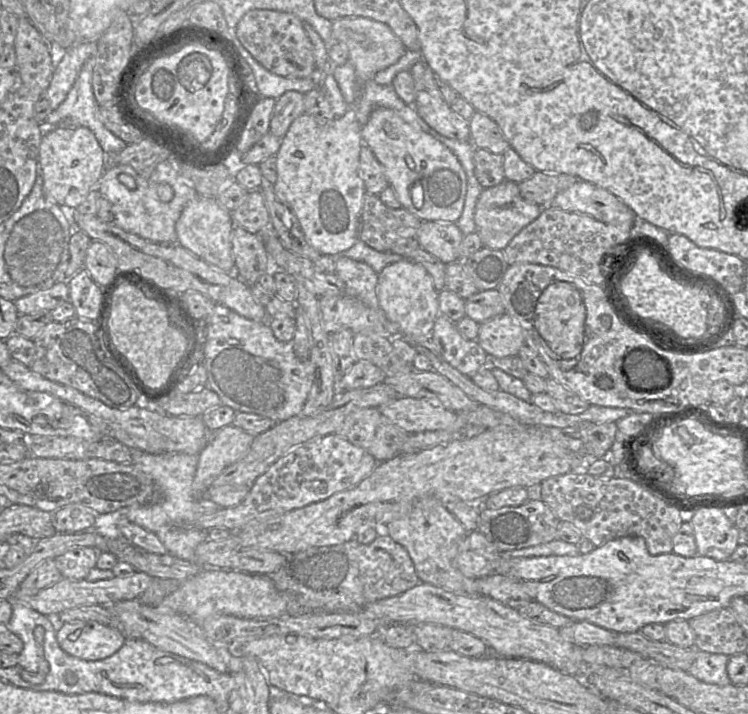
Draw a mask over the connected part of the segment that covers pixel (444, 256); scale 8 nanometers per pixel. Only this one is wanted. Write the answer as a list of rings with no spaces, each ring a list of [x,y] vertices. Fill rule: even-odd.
[[[423,221],[416,234],[419,247],[445,265],[460,260],[459,249],[463,237],[455,223],[437,221]]]

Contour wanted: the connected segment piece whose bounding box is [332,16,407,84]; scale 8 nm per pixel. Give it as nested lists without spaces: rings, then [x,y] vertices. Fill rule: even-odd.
[[[361,16],[337,18],[332,23],[333,36],[349,48],[349,63],[355,70],[357,79],[362,84],[374,80],[375,75],[396,64],[407,48],[402,41],[384,23]]]

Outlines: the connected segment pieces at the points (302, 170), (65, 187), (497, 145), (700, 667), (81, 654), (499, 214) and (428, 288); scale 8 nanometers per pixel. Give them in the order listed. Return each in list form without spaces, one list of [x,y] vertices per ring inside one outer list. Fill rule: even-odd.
[[[361,88],[361,96],[356,100],[356,102],[354,104],[355,104],[355,106],[352,107],[351,109],[349,109],[346,112],[346,114],[344,114],[341,117],[336,117],[335,119],[330,120],[330,121],[318,121],[313,116],[310,116],[310,115],[308,115],[306,113],[301,114],[300,116],[298,116],[291,123],[289,129],[287,130],[287,132],[285,133],[285,135],[282,138],[282,142],[281,142],[281,145],[280,145],[280,148],[279,148],[278,152],[274,156],[275,159],[276,159],[276,172],[277,172],[276,181],[272,185],[274,194],[275,194],[276,198],[277,198],[277,200],[280,201],[282,204],[284,204],[294,214],[294,216],[297,218],[297,220],[299,222],[299,225],[300,225],[300,228],[301,228],[301,230],[303,232],[304,238],[307,241],[307,243],[310,246],[312,246],[314,249],[316,249],[321,255],[341,255],[342,252],[344,252],[344,251],[348,250],[349,248],[351,248],[358,241],[358,229],[359,229],[359,225],[360,225],[361,209],[362,209],[363,199],[364,199],[364,196],[366,194],[364,183],[363,183],[363,181],[361,180],[361,178],[358,175],[359,154],[360,154],[360,150],[361,150],[361,148],[363,146],[363,142],[362,142],[362,139],[361,139],[360,131],[361,131],[361,128],[367,122],[370,113],[376,107],[374,107],[374,104],[372,102],[370,102],[369,100],[366,99],[366,94],[362,94],[362,88]]]
[[[78,127],[75,129],[55,128],[51,131],[44,133],[42,140],[41,140],[41,144],[40,144],[40,149],[39,149],[38,174],[41,174],[43,178],[43,188],[44,188],[44,192],[46,193],[47,197],[59,206],[77,208],[86,199],[89,192],[93,190],[94,188],[96,188],[104,170],[107,167],[107,157],[108,157],[108,154],[101,148],[95,135],[88,128],[85,128],[85,127]]]
[[[476,111],[469,119],[469,129],[470,142],[475,148],[494,154],[502,154],[510,148],[498,124],[482,112]]]
[[[697,651],[687,672],[708,684],[728,685],[732,683],[727,673],[729,658],[725,654]]]
[[[91,620],[59,624],[56,638],[66,653],[87,661],[113,655],[126,641],[121,631]]]
[[[505,180],[497,186],[483,189],[479,195],[475,207],[474,221],[476,232],[484,247],[503,251],[510,241],[545,209],[523,199],[518,184]]]
[[[411,260],[387,265],[377,274],[376,296],[379,308],[399,326],[399,332],[408,343],[414,346],[431,340],[431,330],[440,315],[438,291],[422,265]]]

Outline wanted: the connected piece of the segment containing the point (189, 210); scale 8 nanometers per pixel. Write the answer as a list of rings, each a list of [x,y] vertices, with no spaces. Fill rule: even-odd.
[[[198,197],[188,202],[175,225],[177,243],[205,262],[225,273],[234,273],[234,260],[231,247],[233,220],[216,199]]]

